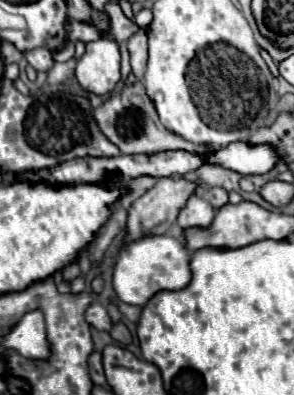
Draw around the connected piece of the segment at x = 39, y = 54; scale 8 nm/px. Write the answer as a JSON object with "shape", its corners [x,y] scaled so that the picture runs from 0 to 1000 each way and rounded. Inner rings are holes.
{"shape":[[[119,122],[119,127],[92,132],[85,147],[92,147],[92,157],[99,157],[119,177],[146,177],[146,182],[167,182],[167,177],[180,172],[180,162],[187,162],[180,137],[173,137],[160,122]]]}

